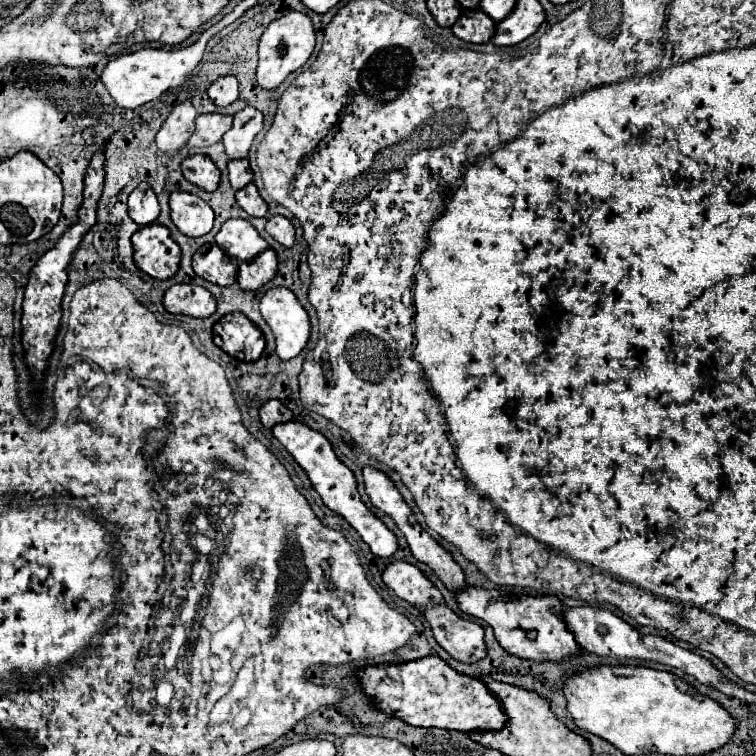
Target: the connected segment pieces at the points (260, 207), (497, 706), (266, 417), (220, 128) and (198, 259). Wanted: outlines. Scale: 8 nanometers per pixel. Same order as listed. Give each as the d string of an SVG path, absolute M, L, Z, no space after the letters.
M250 183L250 185L242 187L240 191L236 191L236 201L252 217L266 217L266 213L268 213L268 205L260 197L260 193L258 193L254 183Z
M428 655L402 665L376 665L358 673L364 691L376 705L398 719L416 727L444 727L464 733L500 731L508 717L500 699L488 691L484 681L456 673L438 655Z
M272 399L272 401L266 401L262 407L260 407L260 421L264 427L272 429L274 425L278 423L286 423L292 419L292 411L278 399Z
M206 113L196 119L196 131L188 141L188 147L210 147L222 139L222 135L232 127L230 115Z
M206 243L196 251L192 259L192 267L202 279L228 287L236 281L238 259L224 253L216 243Z

